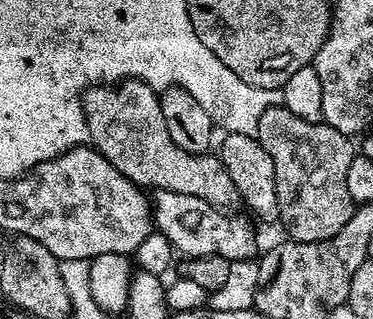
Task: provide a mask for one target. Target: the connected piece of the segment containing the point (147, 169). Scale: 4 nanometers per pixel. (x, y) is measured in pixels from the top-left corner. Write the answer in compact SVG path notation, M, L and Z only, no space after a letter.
M128 78L118 85L88 86L82 99L90 145L136 186L197 196L224 210L240 203L236 185L218 155L187 153L173 142L161 112L158 93L145 83Z

